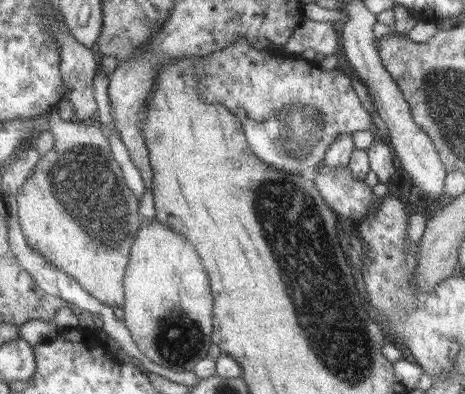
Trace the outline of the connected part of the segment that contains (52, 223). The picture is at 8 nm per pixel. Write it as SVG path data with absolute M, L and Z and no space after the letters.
M59 111L49 112L47 130L54 136L53 148L41 157L27 182L17 195L18 219L28 245L46 260L56 264L65 274L76 280L99 303L115 309L123 308L125 276L134 241L144 222L139 210L143 196L131 188L119 156L115 156L115 140L104 126L92 122L64 121Z

